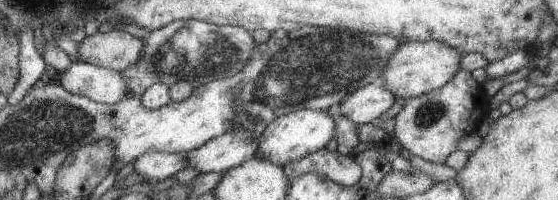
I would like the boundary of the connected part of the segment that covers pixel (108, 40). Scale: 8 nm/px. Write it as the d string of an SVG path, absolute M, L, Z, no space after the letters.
M115 27L106 33L84 36L77 45L77 62L82 61L115 72L136 63L143 49L143 40Z

